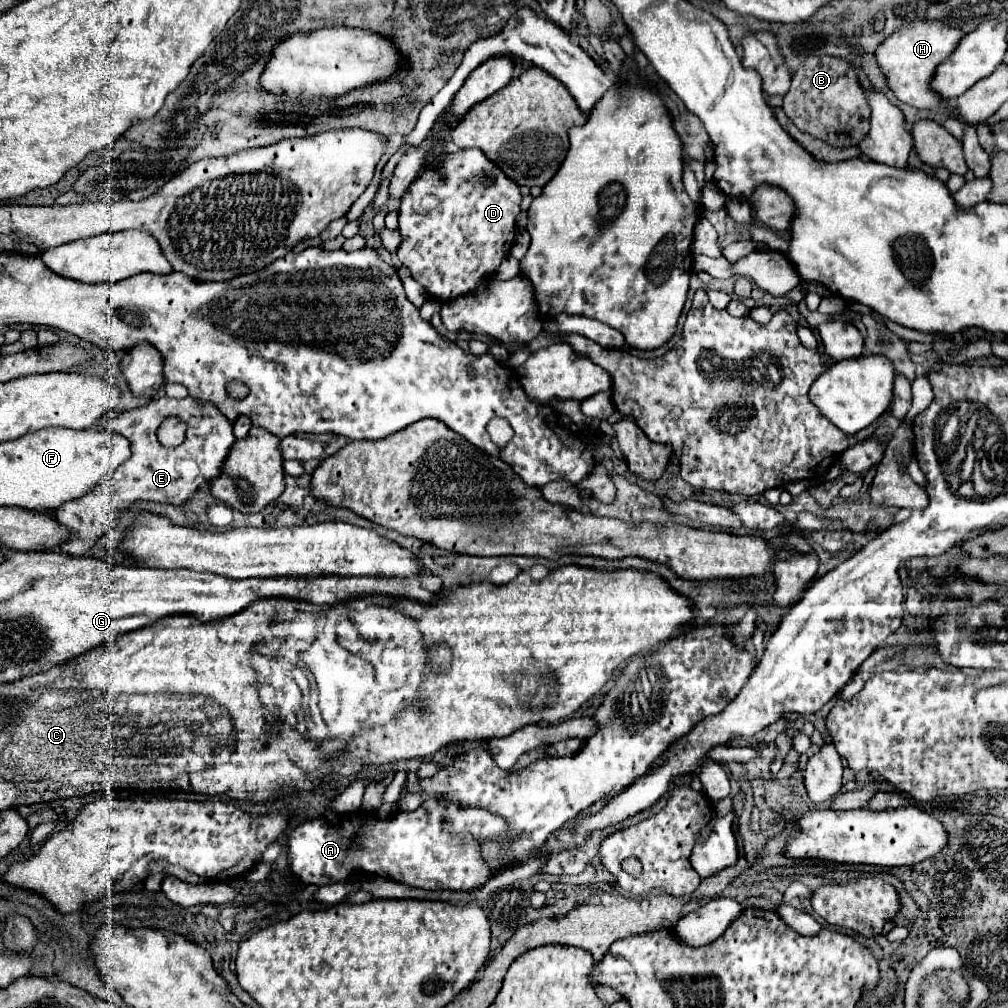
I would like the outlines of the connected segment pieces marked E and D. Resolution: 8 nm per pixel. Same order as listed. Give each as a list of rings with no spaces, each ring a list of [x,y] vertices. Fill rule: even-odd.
[[[167,396],[151,400],[147,406],[115,414],[115,418],[109,418],[107,414],[103,416],[103,426],[105,430],[123,434],[131,442],[133,454],[131,460],[121,464],[115,474],[103,478],[83,498],[69,500],[57,510],[57,522],[63,522],[63,526],[71,530],[71,538],[63,542],[61,552],[71,556],[83,556],[91,544],[95,544],[113,528],[117,514],[129,508],[135,500],[155,500],[167,504],[183,504],[189,500],[199,486],[207,484],[219,474],[221,464],[235,442],[233,424],[223,418],[219,408],[211,402],[203,402],[191,396],[181,400]],[[167,418],[179,418],[187,424],[183,444],[175,448],[165,448],[157,440],[157,430]]]
[[[463,148],[459,152],[447,154],[443,158],[443,166],[435,170],[425,170],[401,198],[399,206],[399,232],[401,244],[397,248],[397,256],[401,264],[409,270],[409,274],[433,296],[441,302],[451,302],[469,290],[487,284],[501,262],[509,258],[513,242],[515,242],[515,218],[521,212],[523,194],[519,186],[503,176],[499,166],[495,166],[481,150]]]

